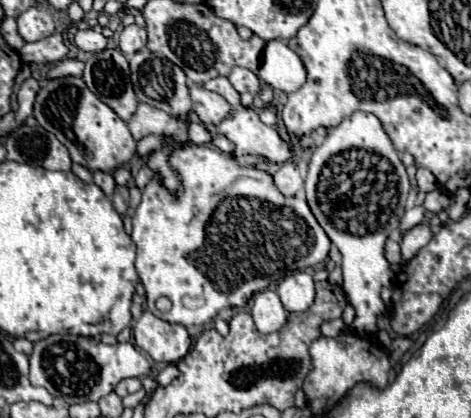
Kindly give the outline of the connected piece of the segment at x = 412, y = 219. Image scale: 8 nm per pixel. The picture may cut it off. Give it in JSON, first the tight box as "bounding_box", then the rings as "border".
{"bounding_box":[400,205,424,231],"border":[[[418,205],[418,207],[410,207],[404,217],[400,219],[400,231],[408,231],[416,225],[420,225],[424,221],[424,207]]]}

